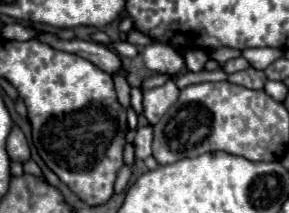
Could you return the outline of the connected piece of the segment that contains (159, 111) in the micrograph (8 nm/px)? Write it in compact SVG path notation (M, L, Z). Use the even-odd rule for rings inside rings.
M168 79L162 87L154 87L154 89L146 89L142 99L144 105L144 117L148 119L150 125L156 125L160 121L160 117L170 109L170 105L176 103L180 91L176 87L176 83L172 79Z

